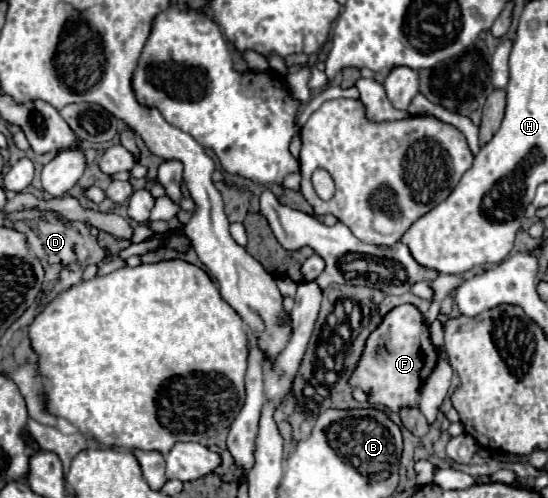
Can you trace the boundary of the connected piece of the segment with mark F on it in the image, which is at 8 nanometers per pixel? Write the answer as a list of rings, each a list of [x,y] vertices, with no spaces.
[[[400,304],[386,312],[376,330],[368,336],[364,352],[350,374],[350,386],[362,388],[368,394],[370,404],[382,404],[392,412],[402,408],[416,408],[420,388],[434,372],[438,350],[432,344],[430,328],[424,322],[422,312],[414,304]]]

